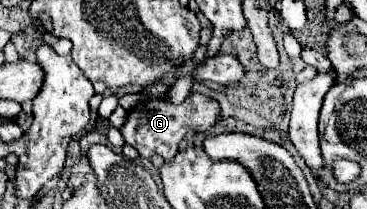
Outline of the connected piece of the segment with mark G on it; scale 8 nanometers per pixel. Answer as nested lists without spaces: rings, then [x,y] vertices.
[[[199,92],[189,94],[181,106],[175,106],[173,102],[169,102],[169,98],[147,98],[147,100],[139,100],[137,106],[127,112],[127,120],[119,128],[119,132],[123,134],[125,144],[139,150],[141,158],[151,158],[159,154],[165,160],[173,160],[179,142],[189,130],[205,132],[213,128],[219,122],[219,118],[221,118],[221,104]]]

